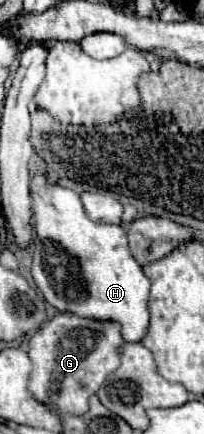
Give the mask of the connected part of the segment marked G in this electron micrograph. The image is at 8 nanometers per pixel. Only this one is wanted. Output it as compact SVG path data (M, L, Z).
M70 312L56 314L50 322L46 322L28 342L28 356L32 360L32 374L28 380L28 390L46 408L54 410L60 418L70 416L84 416L88 412L88 398L98 392L98 388L104 384L106 376L112 374L118 364L118 348L124 344L120 336L120 326L116 322L98 322L74 316Z

